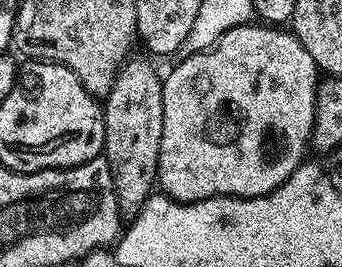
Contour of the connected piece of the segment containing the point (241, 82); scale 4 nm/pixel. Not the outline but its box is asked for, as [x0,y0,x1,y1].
[157,24,319,202]

